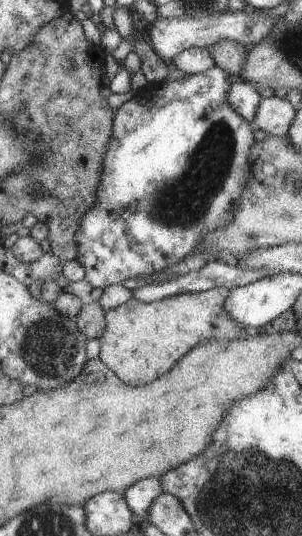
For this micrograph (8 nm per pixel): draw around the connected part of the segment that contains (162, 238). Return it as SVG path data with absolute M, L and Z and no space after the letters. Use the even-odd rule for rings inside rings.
M214 65L199 74L186 74L178 79L164 80L157 85L147 84L140 90L134 91L130 99L114 109L112 133L110 133L110 139L108 139L108 145L106 145L106 151L102 157L100 179L96 183L96 191L94 191L96 201L92 203L92 207L88 207L88 211L84 211L84 215L80 215L80 221L76 225L76 257L74 259L84 267L84 281L88 285L94 289L98 287L103 289L112 284L121 284L125 279L159 273L197 251L200 241L204 239L204 235L208 235L208 231L226 227L226 223L230 223L230 219L232 219L230 207L236 203L236 199L240 195L240 187L244 187L244 179L248 179L248 177L244 177L246 169L250 167L246 159L248 159L250 147L255 142L249 122L240 117L226 101L226 91L230 84L227 73Z

